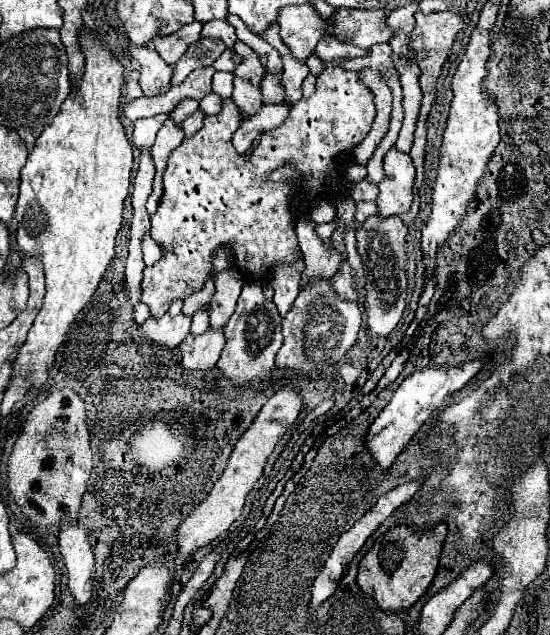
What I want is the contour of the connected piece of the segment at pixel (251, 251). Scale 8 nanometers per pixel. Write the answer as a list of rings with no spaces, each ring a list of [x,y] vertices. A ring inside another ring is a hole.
[[[325,66],[323,72],[317,76],[317,90],[311,98],[303,98],[297,104],[291,106],[287,120],[261,136],[261,142],[257,150],[253,152],[251,160],[245,160],[243,154],[237,154],[231,136],[241,124],[237,106],[227,98],[223,104],[223,110],[217,116],[207,116],[201,132],[197,136],[183,140],[181,146],[177,146],[167,162],[167,170],[163,174],[163,198],[159,202],[157,212],[151,216],[151,236],[159,242],[163,248],[161,260],[145,268],[143,272],[143,294],[141,302],[145,302],[151,308],[153,316],[163,316],[169,310],[169,304],[177,298],[187,298],[195,290],[203,286],[207,276],[211,274],[211,254],[219,246],[229,246],[235,252],[237,268],[247,278],[261,278],[265,276],[277,262],[285,260],[291,262],[297,258],[297,236],[295,236],[295,224],[291,216],[291,198],[317,202],[323,198],[333,198],[331,186],[333,180],[339,180],[343,176],[343,162],[341,156],[355,148],[371,130],[375,118],[375,104],[371,92],[359,82],[357,72],[343,70],[339,66]],[[285,162],[295,162],[297,172],[301,176],[299,186],[291,186],[285,182],[271,182],[267,180],[271,170],[281,168]]]

